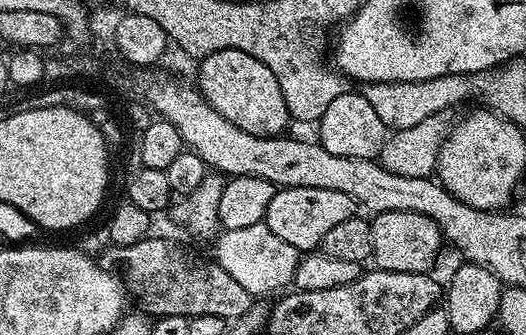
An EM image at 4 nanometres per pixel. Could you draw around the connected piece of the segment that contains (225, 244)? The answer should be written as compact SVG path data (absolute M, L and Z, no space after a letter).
M263 221L254 223L254 227L223 230L216 239L214 260L220 264L222 271L226 271L226 275L231 275L238 284L246 287L252 298L264 299L267 293L279 294L292 285L294 271L302 256L301 250L295 249L291 243L286 243L286 239L274 235L274 231L270 231L270 227Z

